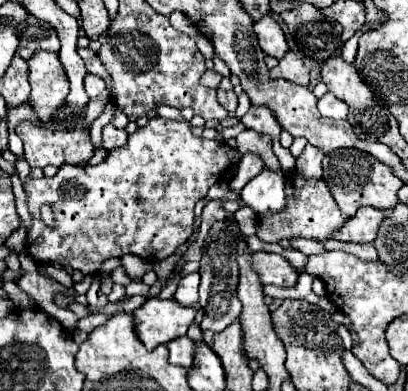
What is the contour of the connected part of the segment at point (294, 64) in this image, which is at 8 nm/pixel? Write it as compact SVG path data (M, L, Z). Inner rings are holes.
M289 52L289 54L279 62L279 66L269 72L269 76L271 76L273 80L283 78L283 80L289 80L289 82L301 84L301 86L307 86L307 84L309 84L309 68L303 64L303 60L299 60L299 58L295 56L295 52Z

